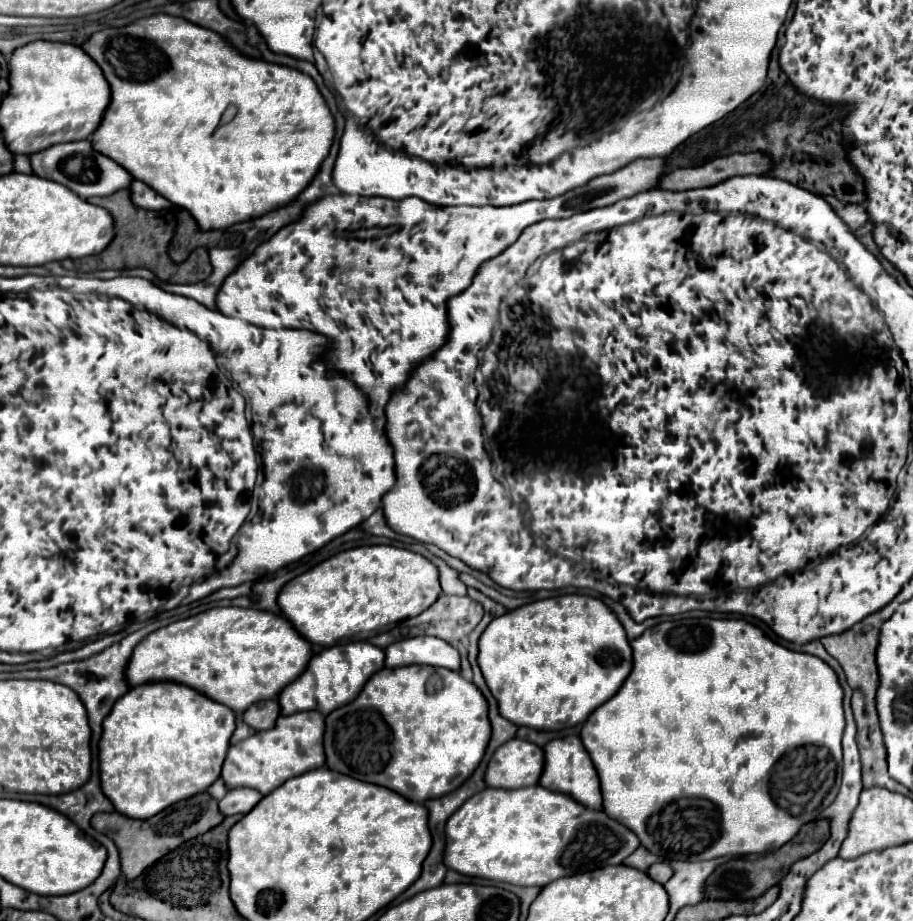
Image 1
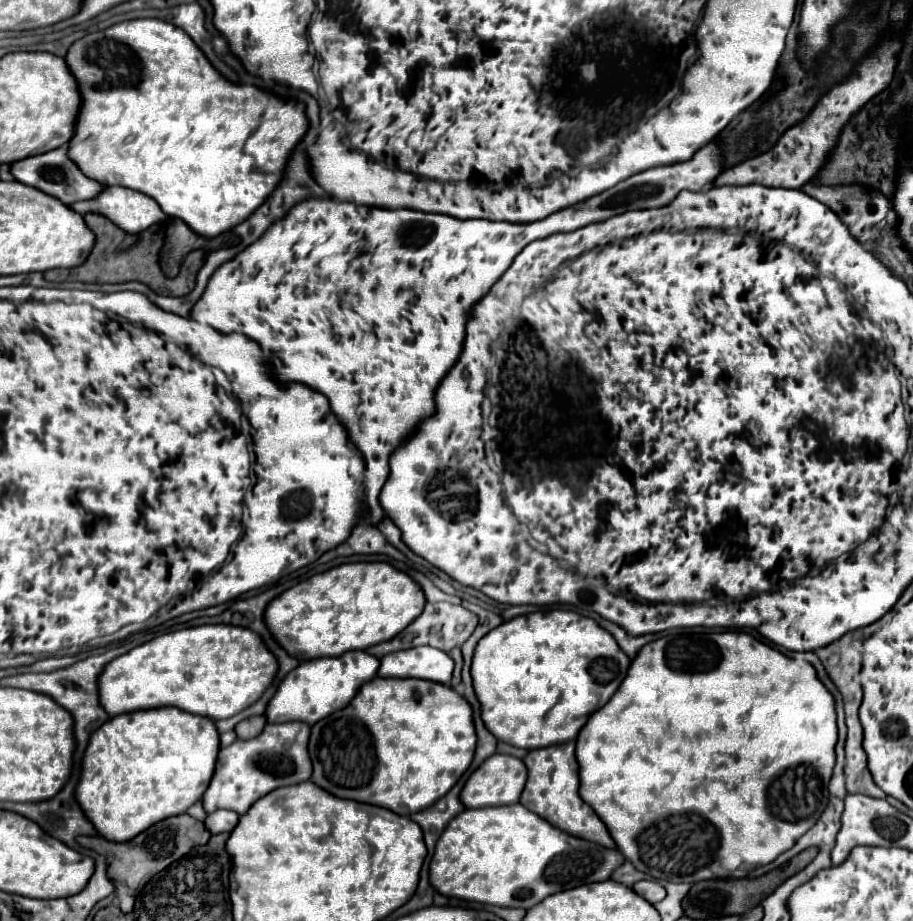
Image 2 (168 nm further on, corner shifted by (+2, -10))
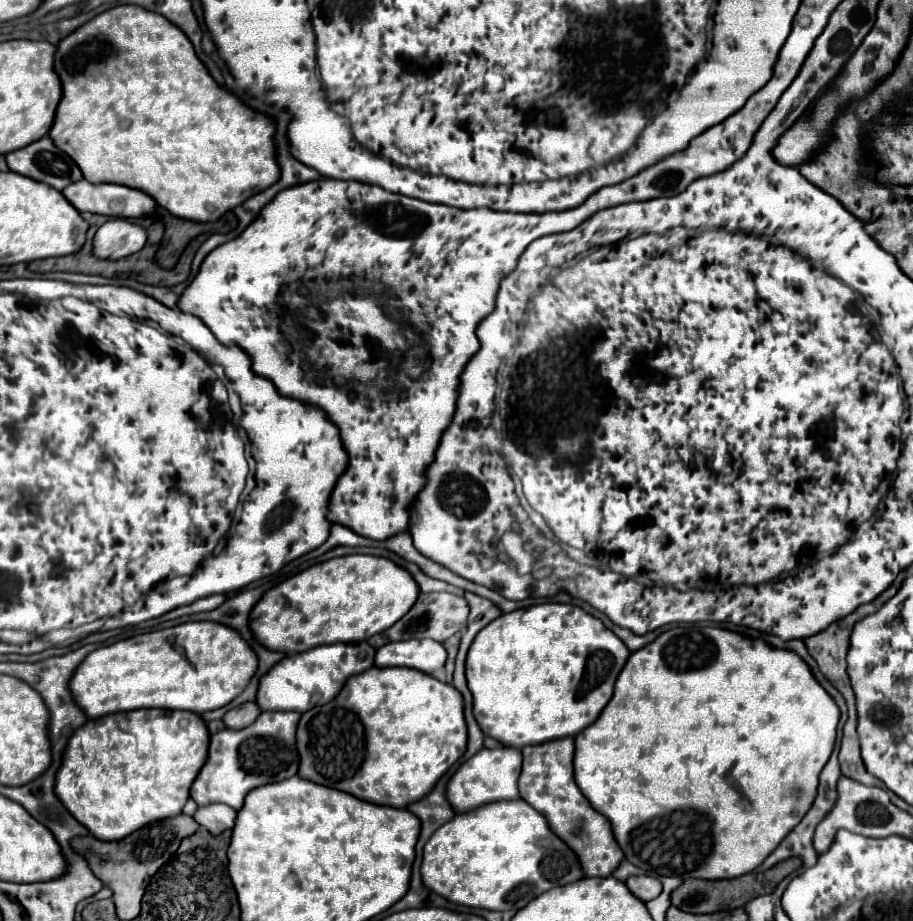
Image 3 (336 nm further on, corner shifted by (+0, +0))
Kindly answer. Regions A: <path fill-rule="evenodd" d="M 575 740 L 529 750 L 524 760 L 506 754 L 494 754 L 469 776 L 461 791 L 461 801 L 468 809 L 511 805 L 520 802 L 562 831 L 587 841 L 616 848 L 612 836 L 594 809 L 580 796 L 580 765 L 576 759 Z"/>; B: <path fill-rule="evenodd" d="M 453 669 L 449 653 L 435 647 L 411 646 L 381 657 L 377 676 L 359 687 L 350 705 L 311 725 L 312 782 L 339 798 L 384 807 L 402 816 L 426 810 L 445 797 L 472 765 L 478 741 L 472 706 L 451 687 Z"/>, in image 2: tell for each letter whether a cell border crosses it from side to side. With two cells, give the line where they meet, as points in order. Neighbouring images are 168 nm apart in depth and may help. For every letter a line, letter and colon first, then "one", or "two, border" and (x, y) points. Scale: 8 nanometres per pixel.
A: two, border (523, 760), (527, 769), (527, 778), (519, 796), (520, 801)
B: two, border (377, 676), (416, 677), (450, 684)

